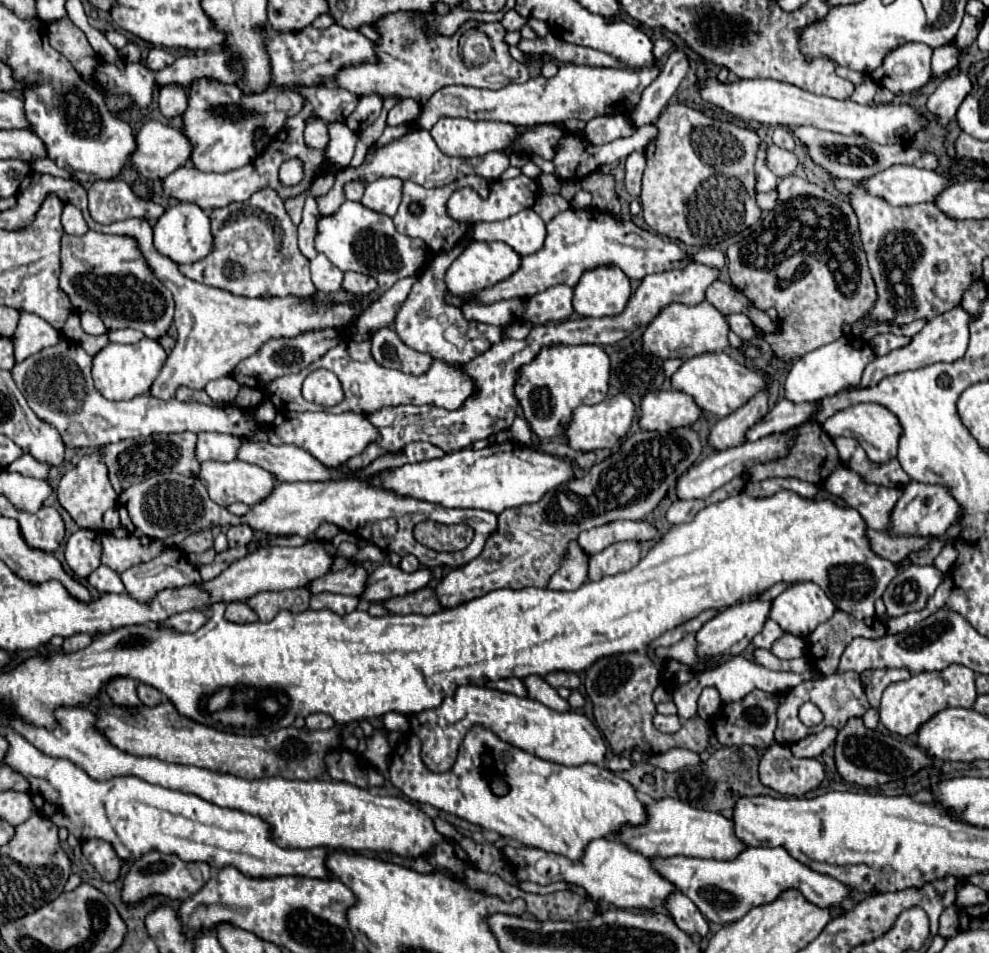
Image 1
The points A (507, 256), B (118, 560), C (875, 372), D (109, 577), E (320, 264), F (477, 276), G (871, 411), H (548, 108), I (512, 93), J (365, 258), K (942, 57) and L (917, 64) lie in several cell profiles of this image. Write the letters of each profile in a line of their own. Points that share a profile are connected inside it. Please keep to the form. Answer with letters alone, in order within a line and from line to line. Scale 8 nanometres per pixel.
A F
B
C
D
E
G
H I
J
K
L

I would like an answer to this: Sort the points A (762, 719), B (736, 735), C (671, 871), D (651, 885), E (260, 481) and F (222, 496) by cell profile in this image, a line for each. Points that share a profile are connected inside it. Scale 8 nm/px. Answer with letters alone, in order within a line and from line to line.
A B
C
D
E F

